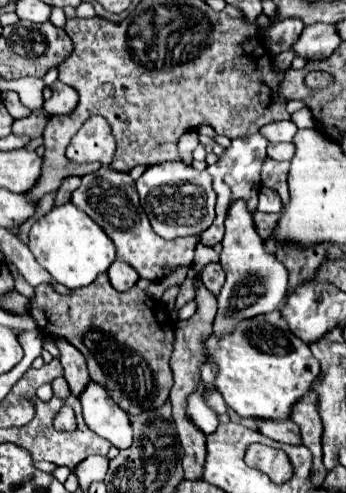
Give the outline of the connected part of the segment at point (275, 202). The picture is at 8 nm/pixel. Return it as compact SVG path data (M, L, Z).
M262 187L260 189L260 203L258 203L258 211L264 211L264 213L280 213L282 209L282 201L280 197L276 195L276 191L268 189L268 187Z

